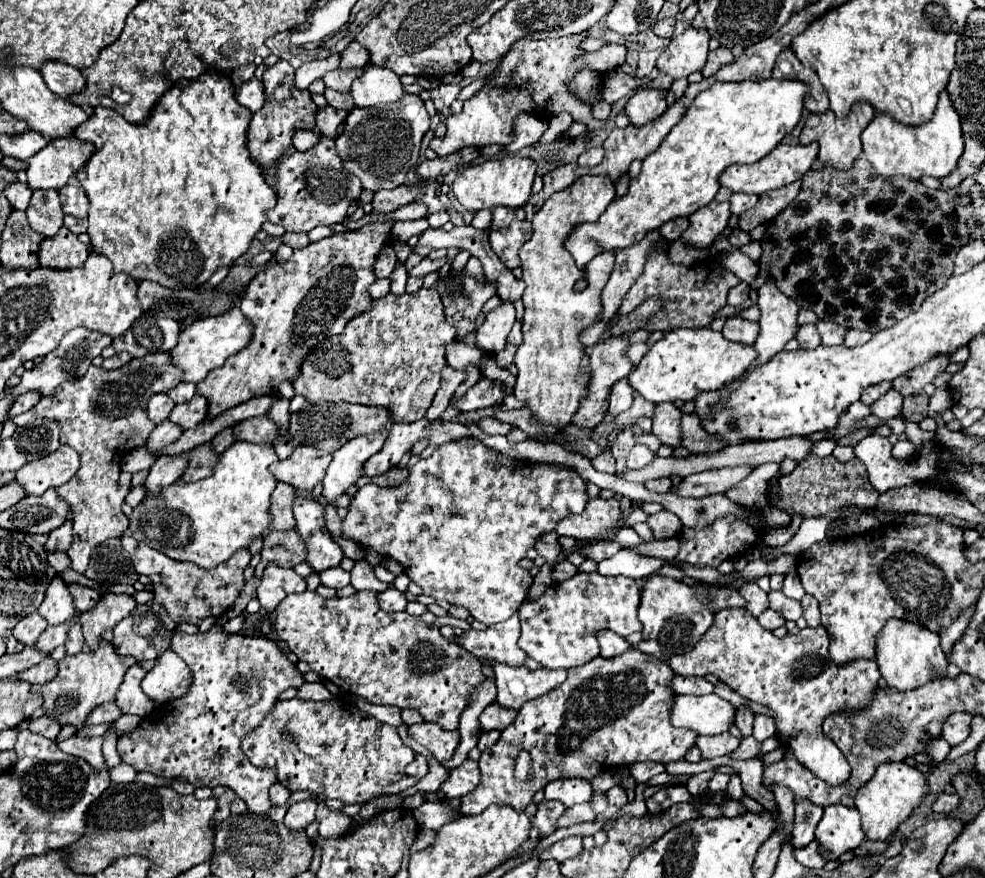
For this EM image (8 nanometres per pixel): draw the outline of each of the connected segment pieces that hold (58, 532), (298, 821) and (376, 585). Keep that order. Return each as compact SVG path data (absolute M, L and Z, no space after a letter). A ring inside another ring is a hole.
M66 521L62 527L54 529L48 535L44 549L46 551L68 551L70 545L72 545L72 521Z
M300 801L288 807L288 813L284 817L284 825L292 831L302 831L314 821L316 813L316 801Z
M366 559L358 561L358 563L354 565L354 569L350 571L350 575L352 575L352 587L354 587L356 591L360 591L360 589L384 591L384 589L388 587L388 583L376 579L376 575L374 575L374 571L372 571L372 565L370 565Z

